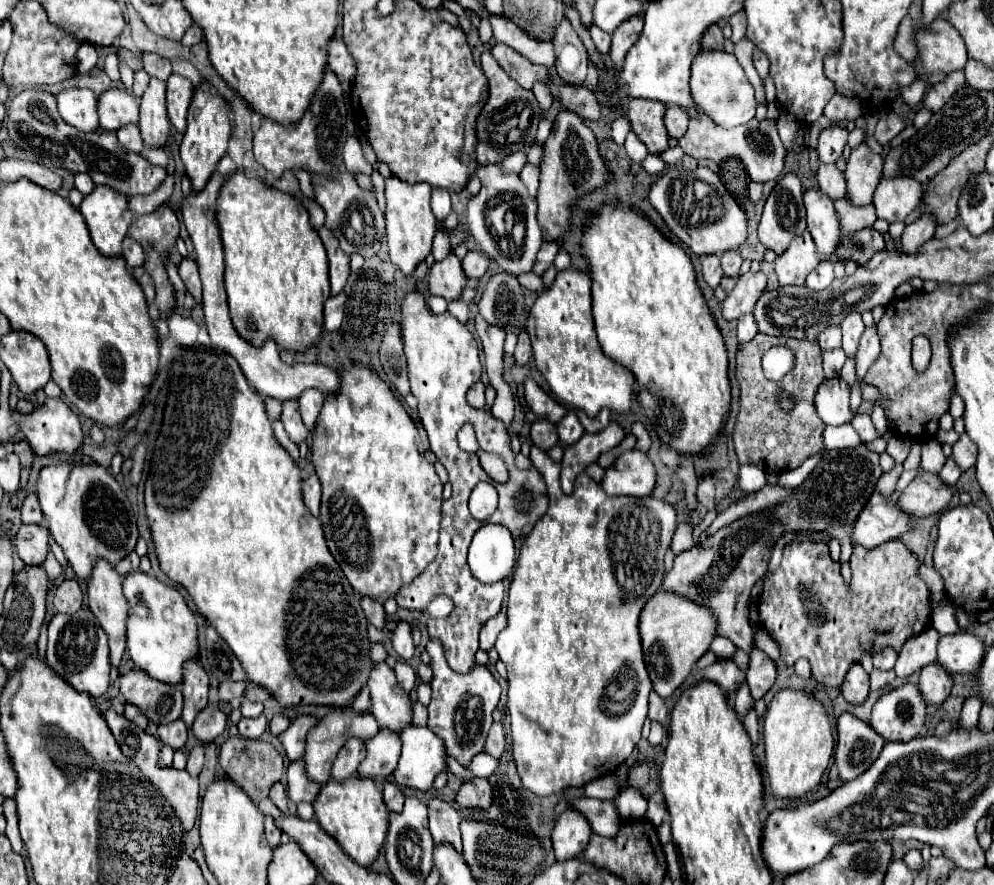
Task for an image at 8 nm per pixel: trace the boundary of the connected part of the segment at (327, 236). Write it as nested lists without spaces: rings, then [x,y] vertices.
[[[320,227],[318,235],[328,251],[328,267],[330,267],[330,283],[332,283],[332,295],[340,293],[346,285],[346,279],[350,275],[350,257],[340,249],[338,239],[330,233],[330,229]]]

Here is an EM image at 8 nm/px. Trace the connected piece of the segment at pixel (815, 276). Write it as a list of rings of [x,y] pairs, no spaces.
[[[820,261],[820,265],[808,275],[806,279],[806,287],[812,291],[822,291],[826,287],[830,287],[830,283],[834,281],[834,267],[830,261]]]

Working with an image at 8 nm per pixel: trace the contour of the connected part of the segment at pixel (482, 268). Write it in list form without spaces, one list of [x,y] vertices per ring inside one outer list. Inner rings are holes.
[[[468,251],[468,255],[462,261],[462,267],[464,267],[466,277],[480,279],[490,267],[490,257],[482,251]]]

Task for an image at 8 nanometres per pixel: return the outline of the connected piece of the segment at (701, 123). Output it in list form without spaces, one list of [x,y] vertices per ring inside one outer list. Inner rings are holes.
[[[694,113],[690,115],[688,131],[684,133],[684,137],[680,137],[678,145],[684,149],[684,153],[692,155],[694,159],[710,159],[714,163],[720,163],[728,157],[736,157],[744,163],[744,169],[750,175],[750,179],[758,183],[774,181],[778,177],[778,131],[776,123],[768,123],[766,119],[752,119],[746,125],[724,129],[716,125],[708,115]]]

